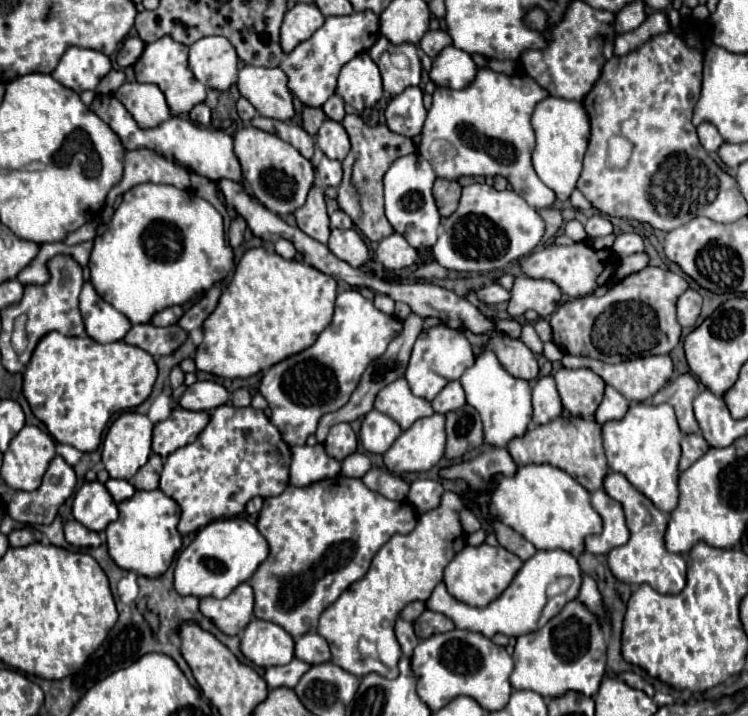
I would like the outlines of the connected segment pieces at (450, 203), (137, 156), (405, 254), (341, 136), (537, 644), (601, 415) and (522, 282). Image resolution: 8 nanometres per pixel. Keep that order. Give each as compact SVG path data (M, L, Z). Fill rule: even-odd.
M436 179L434 183L434 197L438 203L438 211L442 217L448 217L456 211L458 201L460 201L460 191L462 187L456 181L448 179Z
M136 149L128 151L124 159L124 177L122 181L110 189L106 197L106 205L114 205L114 199L134 185L142 183L166 183L174 185L178 189L190 187L190 173L178 165L176 161L170 161L152 149Z
M392 233L390 237L382 239L376 247L376 259L390 271L410 267L416 261L416 257L416 249L400 233Z
M326 119L322 123L322 127L318 129L316 145L318 145L318 149L322 149L322 153L326 157L338 159L338 161L342 161L346 157L346 153L350 151L350 141L348 141L346 129L338 121L330 121L330 119Z
M570 601L542 629L520 635L514 647L514 671L510 683L514 689L530 689L542 697L558 697L566 689L574 689L586 697L594 697L606 669L606 643L598 617L580 601Z
M608 385L604 401L600 403L600 407L596 411L596 423L604 425L606 421L618 421L626 415L628 407L630 407L630 403L614 387Z
M520 275L514 279L514 285L510 289L508 313L510 317L520 317L528 309L534 309L540 317L550 317L560 297L562 293L552 281Z

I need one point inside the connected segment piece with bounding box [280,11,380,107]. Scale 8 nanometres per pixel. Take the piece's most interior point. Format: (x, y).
(312, 68)

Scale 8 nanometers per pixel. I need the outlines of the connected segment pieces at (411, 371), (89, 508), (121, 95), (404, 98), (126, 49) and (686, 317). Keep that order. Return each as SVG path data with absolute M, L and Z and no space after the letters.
M436 325L418 335L414 349L412 349L410 363L408 363L406 381L416 397L432 401L446 387L446 383L460 379L460 375L470 365L474 365L474 351L472 351L472 345L468 343L466 335L462 331L454 331L444 325Z
M92 481L84 483L76 491L72 515L76 521L82 521L86 529L94 529L100 533L106 529L108 523L118 519L118 507L110 497L110 493L106 491L106 487L98 481Z
M124 83L114 97L122 101L128 113L134 117L138 127L152 129L162 121L170 119L170 109L166 105L164 93L150 83Z
M410 87L396 95L386 107L386 125L400 135L414 137L422 131L426 119L426 109L422 103L420 87Z
M128 37L128 39L122 43L120 51L118 51L116 63L118 63L120 67L130 67L130 65L134 65L136 59L142 55L142 49L144 49L144 41L142 41L140 37Z
M688 289L680 299L678 299L678 321L682 327L694 327L702 309L702 297Z

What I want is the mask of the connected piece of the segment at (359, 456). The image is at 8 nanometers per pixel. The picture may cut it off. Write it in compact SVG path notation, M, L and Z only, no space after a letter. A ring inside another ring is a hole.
M354 453L342 461L342 475L364 477L370 471L370 459L364 453Z

